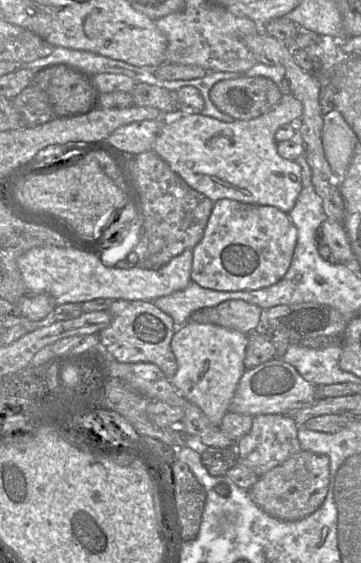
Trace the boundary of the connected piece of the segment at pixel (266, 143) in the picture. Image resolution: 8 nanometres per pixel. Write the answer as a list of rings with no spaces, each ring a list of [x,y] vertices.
[[[284,93],[269,112],[250,120],[223,122],[203,114],[178,114],[165,119],[165,125],[156,138],[152,150],[157,153],[186,183],[213,202],[232,199],[239,202],[274,206],[290,212],[302,189],[301,167],[293,160],[279,155],[276,131],[283,125],[297,123],[303,113],[303,104],[293,94]]]

